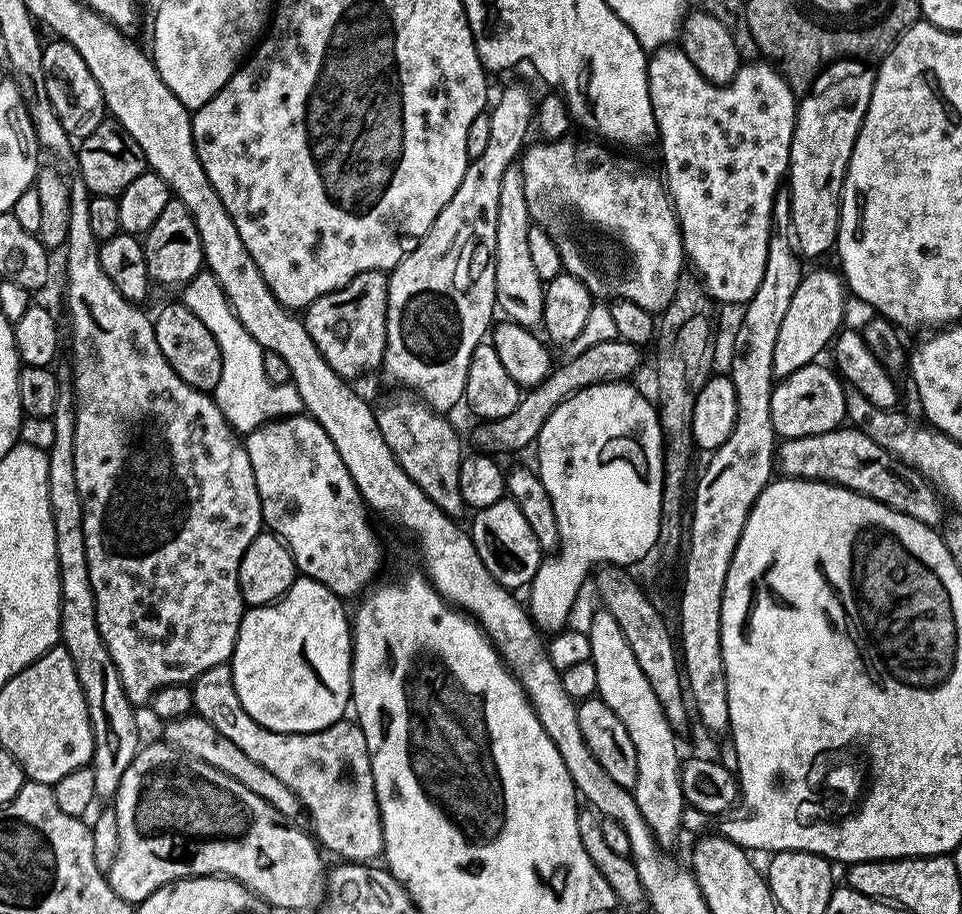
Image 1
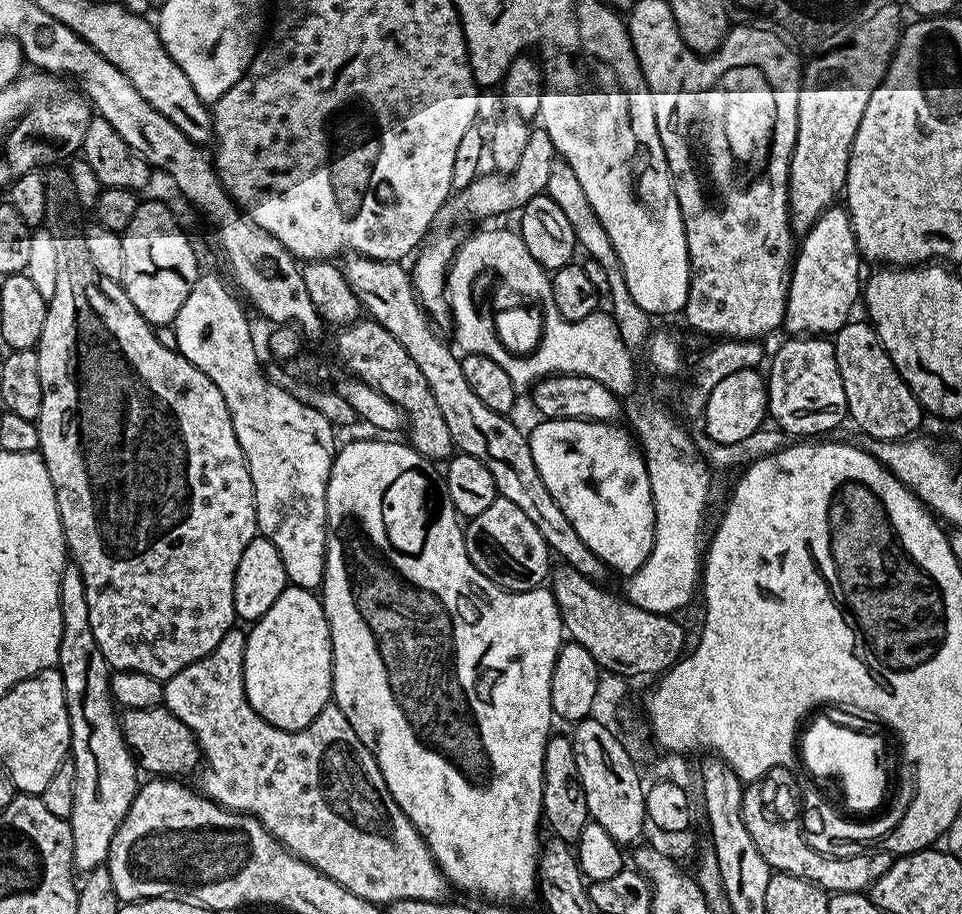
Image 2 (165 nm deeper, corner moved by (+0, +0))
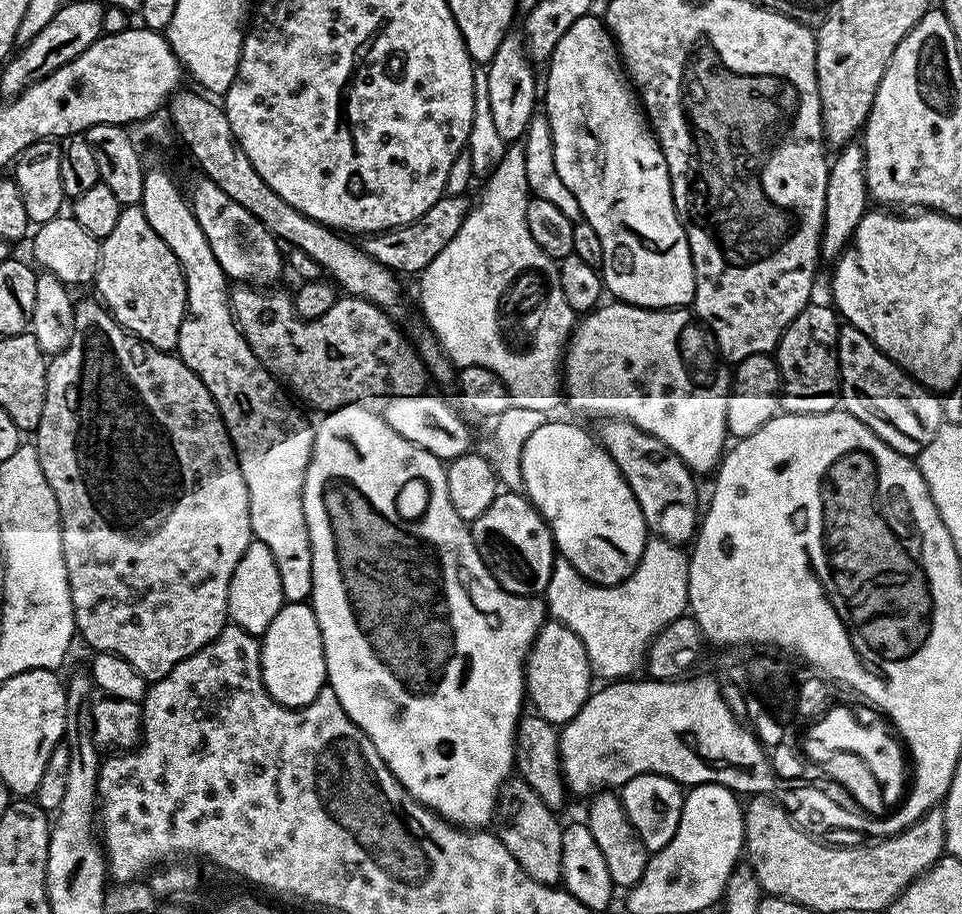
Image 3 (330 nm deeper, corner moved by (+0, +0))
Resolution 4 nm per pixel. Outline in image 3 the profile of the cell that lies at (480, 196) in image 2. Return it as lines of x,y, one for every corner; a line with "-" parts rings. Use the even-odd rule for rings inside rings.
467,195
441,196
438,202
434,202
434,206
430,206
430,210
426,210
426,214
422,214
414,222
365,235
362,240
364,252
370,254
370,258
374,258
382,266
389,268
391,272
423,272
424,268
430,266
430,262
434,262
434,258
438,258
438,254
442,254
442,250
446,250
446,246
460,233
462,222
470,211
468,199

